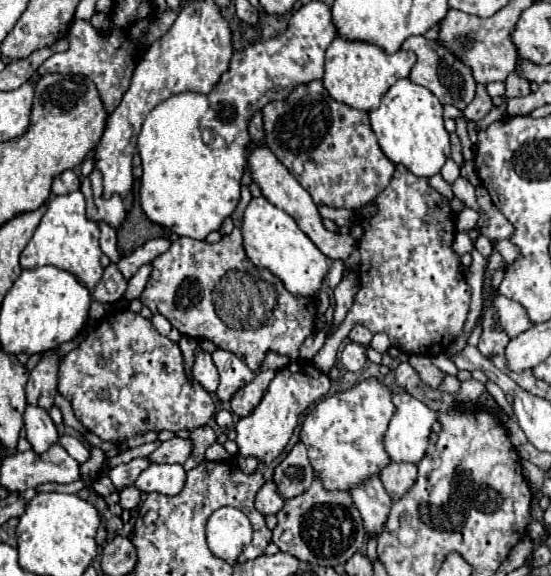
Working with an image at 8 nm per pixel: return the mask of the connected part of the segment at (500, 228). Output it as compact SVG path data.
M477 186L475 188L475 194L477 194L477 202L483 210L479 222L477 222L477 228L481 234L489 236L489 240L503 240L503 238L511 238L515 228L513 224L493 206L491 198L489 198L489 192L485 186Z

